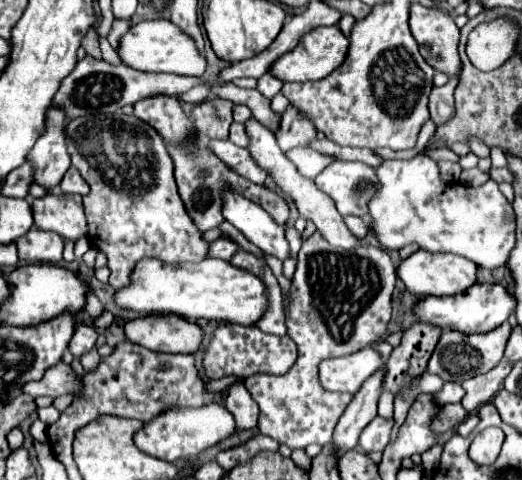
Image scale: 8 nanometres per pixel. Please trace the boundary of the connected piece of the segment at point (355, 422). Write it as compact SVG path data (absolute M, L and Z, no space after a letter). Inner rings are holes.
M378 370L372 378L368 378L368 382L364 382L364 386L354 394L354 400L340 416L332 438L332 448L336 456L342 456L350 448L356 448L360 430L364 430L364 426L372 418L376 418L376 404L382 394L382 378L384 370Z

